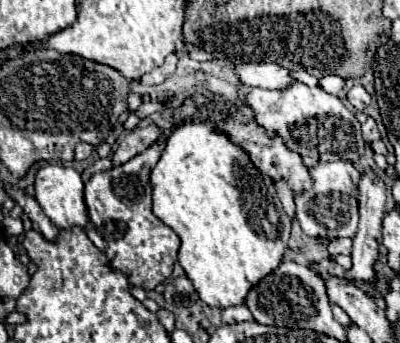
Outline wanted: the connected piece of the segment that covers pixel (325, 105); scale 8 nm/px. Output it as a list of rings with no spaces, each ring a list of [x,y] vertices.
[[[294,81],[286,89],[252,89],[246,95],[246,105],[254,111],[254,119],[266,129],[266,135],[278,135],[290,151],[316,157],[318,161],[358,161],[364,153],[364,139],[354,113],[338,97],[328,95],[320,87]]]

